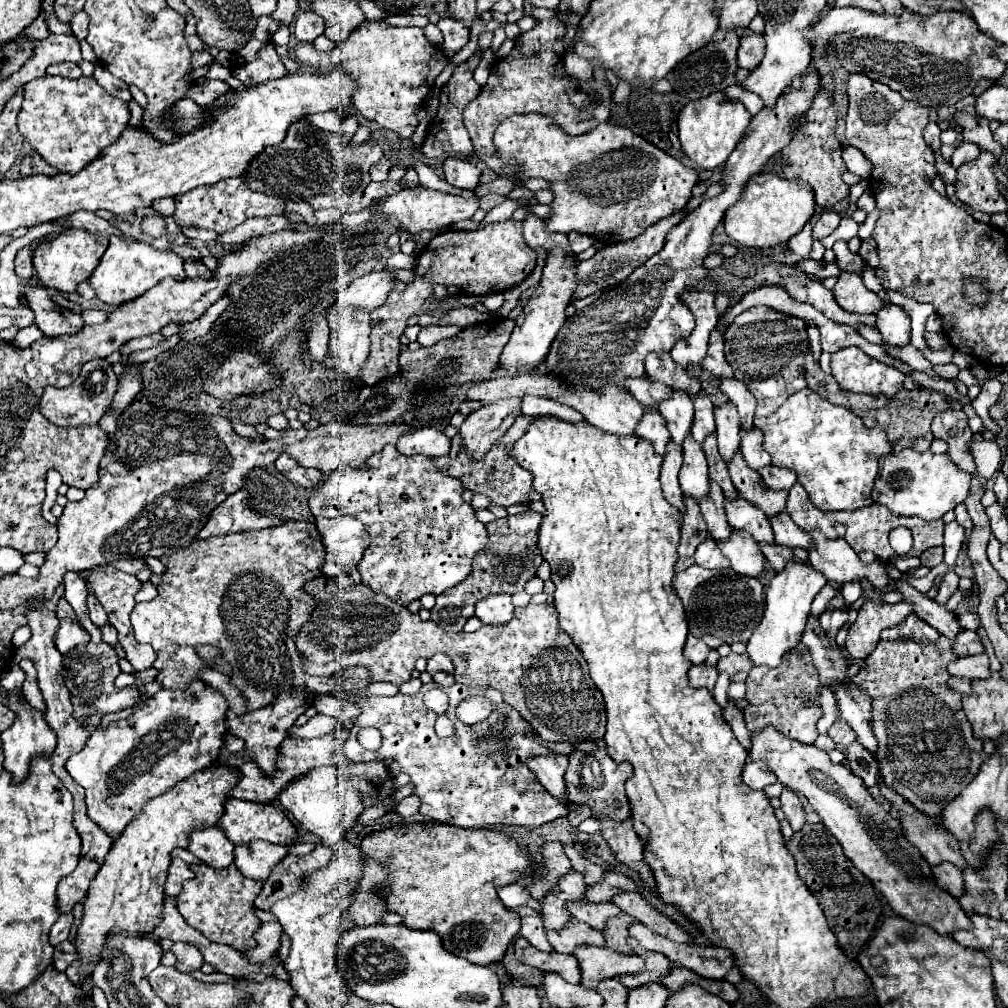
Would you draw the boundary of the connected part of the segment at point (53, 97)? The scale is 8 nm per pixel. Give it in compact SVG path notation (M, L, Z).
M43 76L25 84L25 100L19 112L21 136L59 172L77 174L103 148L117 142L127 128L127 102L109 96L95 78L81 76L77 80L63 76Z

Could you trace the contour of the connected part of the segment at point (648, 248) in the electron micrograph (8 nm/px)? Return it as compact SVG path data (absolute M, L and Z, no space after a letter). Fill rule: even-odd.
M677 210L673 216L659 220L653 228L647 228L647 232L643 232L641 236L627 240L627 242L617 242L617 244L607 244L603 250L599 250L591 260L579 262L577 264L577 288L575 288L575 298L585 298L601 288L607 288L615 282L623 282L635 268L639 268L641 264L645 264L645 260L649 260L649 256L657 254L661 250L661 244L665 240L665 232L669 232L669 228L673 224L679 224L681 216L685 216L681 210Z

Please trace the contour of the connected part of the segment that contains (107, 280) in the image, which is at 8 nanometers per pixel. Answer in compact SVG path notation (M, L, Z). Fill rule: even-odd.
M109 236L109 248L105 250L99 266L89 278L89 284L95 288L97 298L101 298L107 304L125 304L147 290L151 290L155 284L159 284L163 278L173 276L173 278L185 278L185 260L179 258L175 252L169 250L155 250L149 244L143 242L127 242L119 236Z

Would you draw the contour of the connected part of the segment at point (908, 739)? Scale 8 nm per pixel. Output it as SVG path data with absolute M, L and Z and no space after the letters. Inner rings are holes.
M941 636L937 644L917 644L913 640L881 640L869 654L867 668L849 680L849 684L855 684L861 692L867 692L871 696L871 730L879 742L875 758L883 782L917 810L929 816L937 816L941 808L961 792L959 786L967 786L973 780L979 766L987 758L983 754L983 740L973 734L969 722L965 720L965 714L961 710L961 694L951 692L947 686L947 664L957 658L949 646L951 640L947 640L945 636Z

